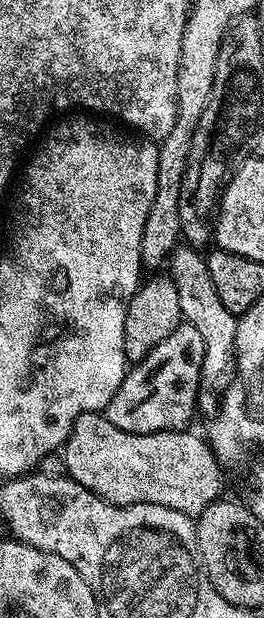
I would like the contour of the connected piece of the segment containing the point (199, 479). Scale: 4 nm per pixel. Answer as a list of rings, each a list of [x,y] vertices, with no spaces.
[[[84,412],[73,424],[71,434],[65,439],[65,468],[69,479],[79,482],[95,495],[110,500],[113,504],[158,504],[177,508],[190,518],[201,515],[201,511],[211,506],[222,495],[221,468],[213,449],[193,430],[184,432],[156,432],[155,434],[131,434],[111,426],[111,422],[101,412]]]

